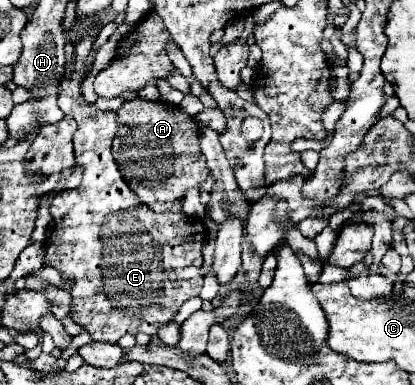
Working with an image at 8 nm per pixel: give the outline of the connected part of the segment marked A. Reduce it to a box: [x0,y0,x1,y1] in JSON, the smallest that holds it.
[112,101,210,211]

